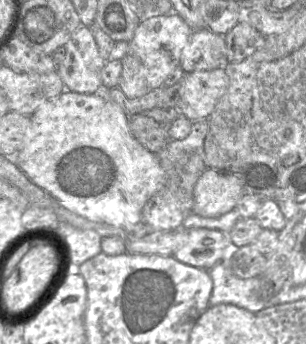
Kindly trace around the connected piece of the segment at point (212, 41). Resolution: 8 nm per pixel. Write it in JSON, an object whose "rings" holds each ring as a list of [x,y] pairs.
{"rings":[[[206,28],[194,30],[182,52],[180,67],[186,73],[193,73],[225,68],[227,64],[224,37]]]}

